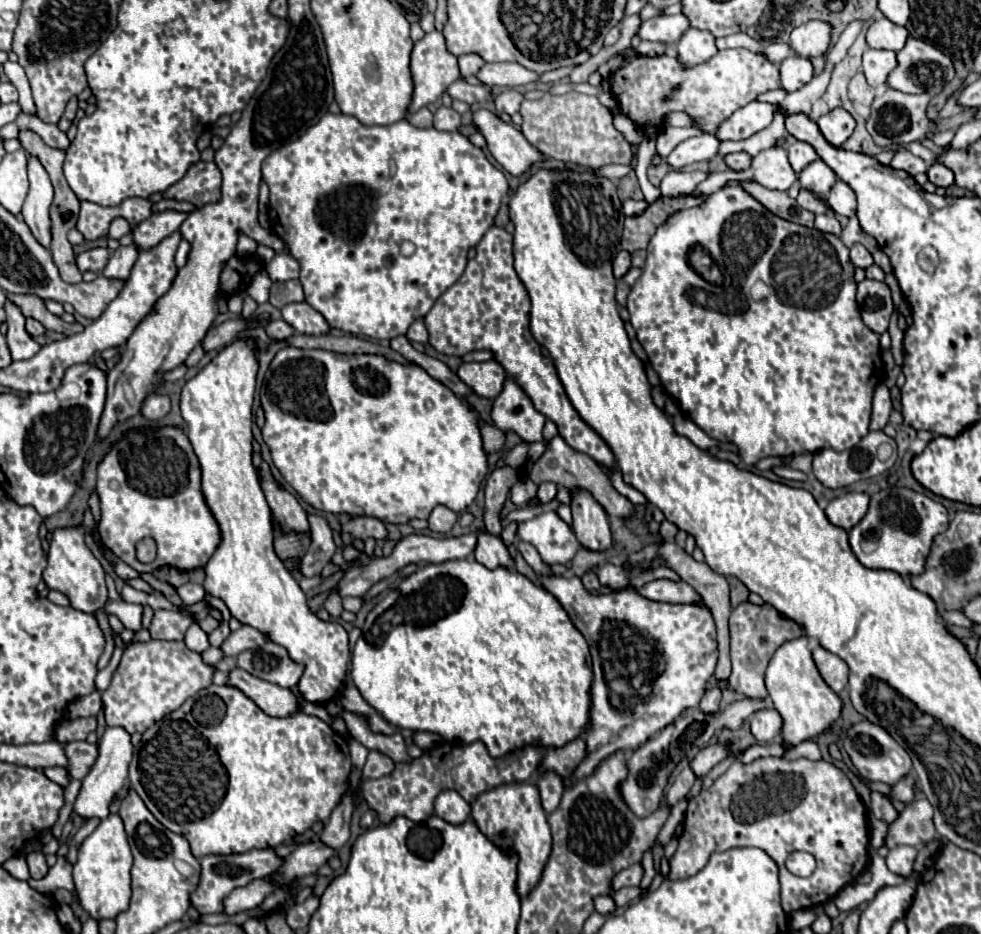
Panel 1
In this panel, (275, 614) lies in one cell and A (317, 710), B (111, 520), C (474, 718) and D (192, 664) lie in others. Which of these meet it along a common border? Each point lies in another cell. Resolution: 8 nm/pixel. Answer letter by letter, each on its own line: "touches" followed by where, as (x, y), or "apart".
A: touches (312, 702)
B: touches (203, 495)
C: touches (349, 659)
D: apart

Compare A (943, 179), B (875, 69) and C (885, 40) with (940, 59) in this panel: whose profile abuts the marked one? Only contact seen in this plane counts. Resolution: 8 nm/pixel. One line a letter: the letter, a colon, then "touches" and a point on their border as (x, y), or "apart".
A: apart
B: touches (894, 66)
C: touches (903, 45)

